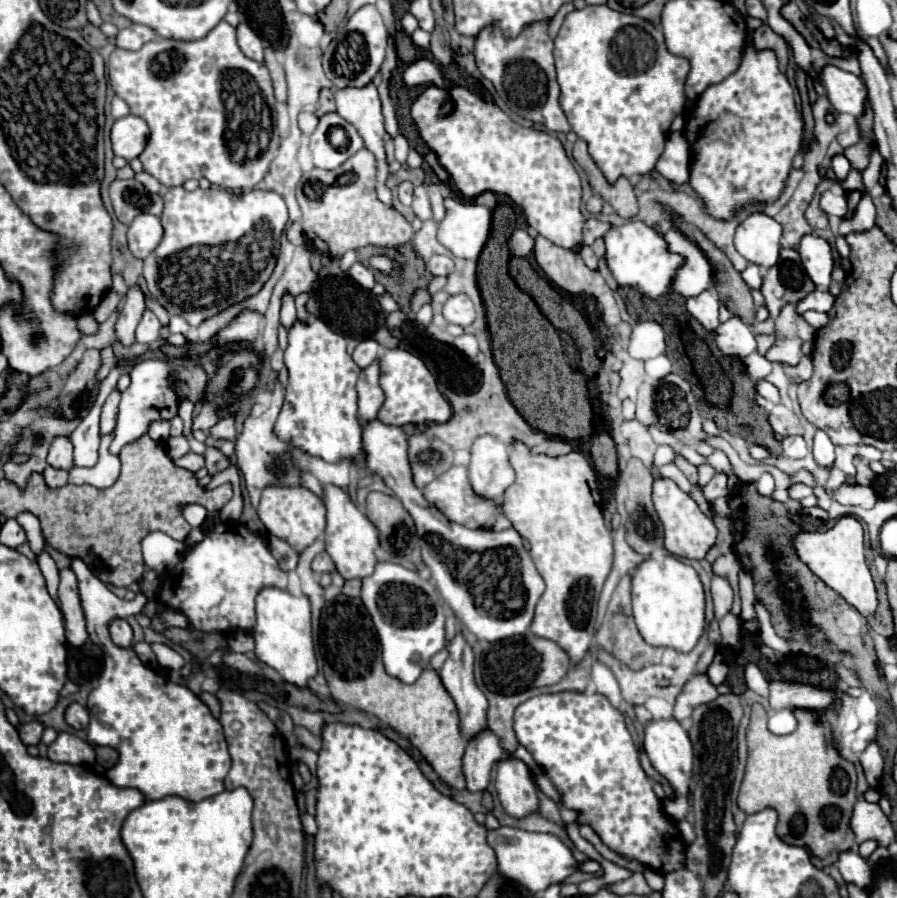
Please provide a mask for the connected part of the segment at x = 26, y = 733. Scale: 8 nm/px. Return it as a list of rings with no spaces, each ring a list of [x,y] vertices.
[[[33,720],[33,722],[27,722],[19,728],[19,734],[21,734],[21,740],[29,746],[29,744],[39,744],[41,742],[41,736],[43,736],[43,722],[39,720]]]

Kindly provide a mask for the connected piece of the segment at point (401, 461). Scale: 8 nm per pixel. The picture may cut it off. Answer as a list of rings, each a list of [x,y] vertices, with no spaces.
[[[379,418],[369,420],[363,424],[363,452],[367,452],[363,466],[379,476],[413,516],[423,562],[431,570],[431,578],[439,594],[455,612],[461,626],[487,642],[527,632],[545,584],[525,550],[519,532],[515,528],[503,532],[469,530],[447,520],[435,506],[431,506],[411,480],[407,434],[403,428],[383,424]]]

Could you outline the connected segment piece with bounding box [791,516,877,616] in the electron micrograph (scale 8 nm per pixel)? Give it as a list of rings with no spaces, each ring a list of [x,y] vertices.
[[[843,516],[831,530],[825,532],[799,532],[791,538],[791,546],[795,548],[799,560],[807,564],[807,568],[821,578],[829,588],[839,592],[853,608],[857,608],[863,616],[873,616],[877,610],[877,594],[875,584],[865,560],[865,544],[863,544],[863,528],[861,522]]]

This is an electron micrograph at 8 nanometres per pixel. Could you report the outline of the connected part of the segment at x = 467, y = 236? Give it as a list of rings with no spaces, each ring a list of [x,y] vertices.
[[[445,198],[445,218],[439,222],[437,240],[457,258],[477,260],[491,228],[491,210],[487,206]]]

